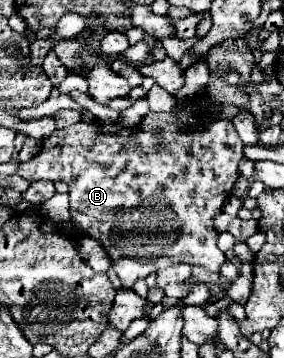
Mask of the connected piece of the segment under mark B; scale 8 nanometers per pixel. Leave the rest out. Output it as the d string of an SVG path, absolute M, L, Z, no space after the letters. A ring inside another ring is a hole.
M228 39L208 51L210 59L210 83L203 95L195 98L195 108L176 109L172 113L148 113L142 123L134 129L120 129L114 125L82 123L70 125L66 129L56 129L48 139L42 141L42 149L30 161L20 163L18 175L28 181L66 181L70 187L70 215L88 237L96 239L112 257L114 271L118 273L122 285L130 289L138 279L148 277L146 273L158 271L170 265L188 263L202 265L210 271L220 271L226 255L217 247L218 231L214 229L214 215L222 211L222 205L232 193L238 179L238 161L242 159L242 147L232 121L216 118L212 110L220 103L234 103L238 107L250 109L248 95L240 89L226 85L224 77L228 69L236 69L242 79L248 79L254 67L252 51L244 39ZM200 123L198 133L182 133L180 127Z

